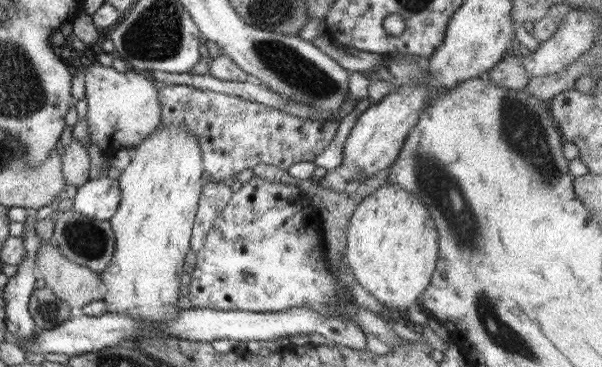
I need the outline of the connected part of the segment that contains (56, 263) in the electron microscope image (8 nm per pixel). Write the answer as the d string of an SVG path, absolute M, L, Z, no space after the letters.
M41 241L41 248L35 256L35 267L38 277L45 281L45 286L49 287L59 300L73 309L74 314L80 314L83 306L93 301L101 301L105 297L105 287L99 278L99 273L91 271L89 267L72 263L61 254L61 250L54 241L50 245L45 245L45 241Z

